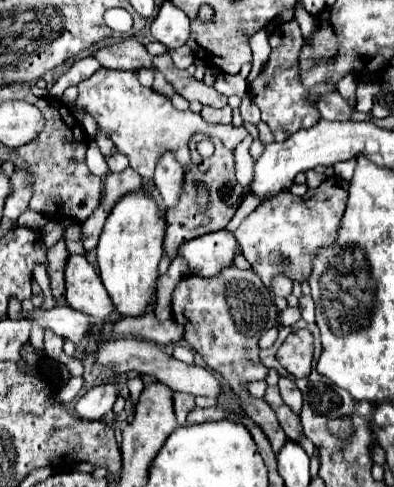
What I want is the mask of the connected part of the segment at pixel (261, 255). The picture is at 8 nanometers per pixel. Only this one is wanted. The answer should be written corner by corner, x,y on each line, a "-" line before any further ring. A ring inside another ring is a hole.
328,177
320,187
308,189
304,197
296,197
290,191
282,191
274,199
260,203
234,233
242,255
252,265
252,269
262,277
270,291
270,279
276,273
284,273
290,279
308,279
310,265
320,245
330,245
342,223
346,209
350,183
340,177

